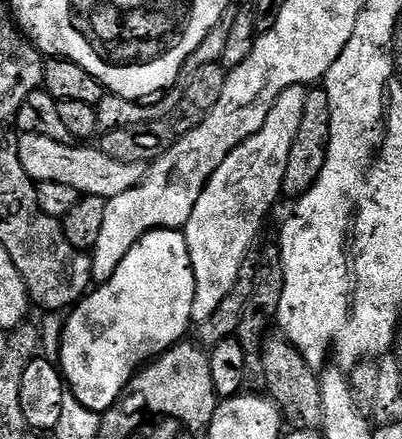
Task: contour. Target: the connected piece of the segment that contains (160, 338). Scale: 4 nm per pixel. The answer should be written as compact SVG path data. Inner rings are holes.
M177 229L153 230L145 234L130 249L128 256L120 260L120 268L116 268L112 280L91 289L69 311L66 327L61 327L60 369L69 393L74 394L84 408L94 410L99 416L105 414L126 393L126 385L143 366L187 337L186 329L192 326L195 296L196 280L185 233Z

